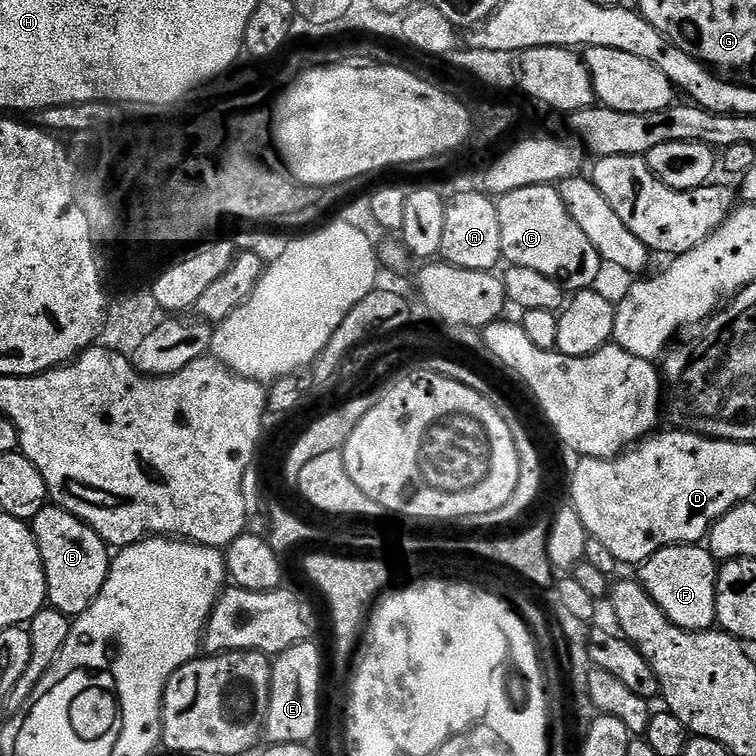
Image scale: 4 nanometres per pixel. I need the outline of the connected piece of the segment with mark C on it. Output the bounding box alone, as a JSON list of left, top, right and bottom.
[498,184,602,290]

